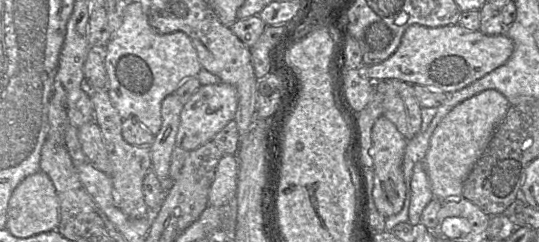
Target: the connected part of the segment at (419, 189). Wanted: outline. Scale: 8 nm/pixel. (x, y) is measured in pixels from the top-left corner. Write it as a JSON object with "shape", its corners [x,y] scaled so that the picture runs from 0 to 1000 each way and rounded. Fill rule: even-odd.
{"shape":[[[774,669],[763,731],[763,826],[759,851],[759,917],[768,934],[779,930],[779,897],[787,860],[803,822],[803,798],[788,686]]]}

